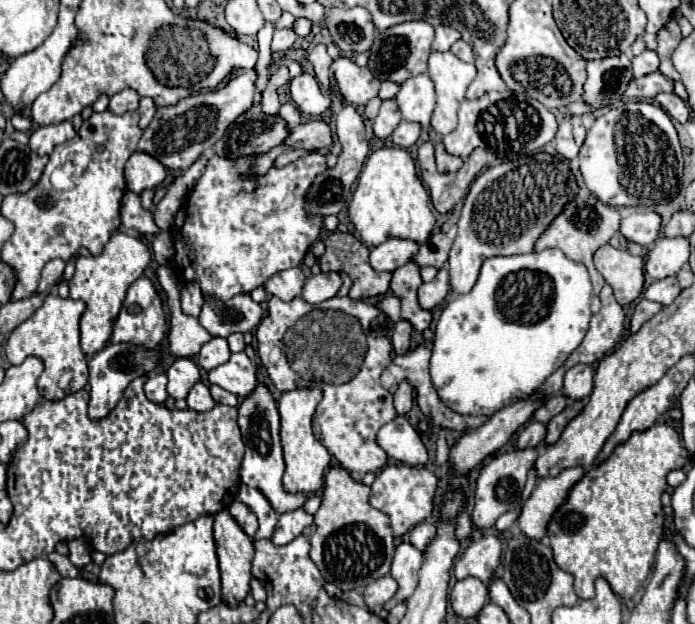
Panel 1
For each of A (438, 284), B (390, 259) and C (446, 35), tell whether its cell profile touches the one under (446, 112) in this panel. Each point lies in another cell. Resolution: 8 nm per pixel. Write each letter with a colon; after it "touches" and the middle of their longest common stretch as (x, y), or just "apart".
A: apart
B: apart
C: touches (440, 51)

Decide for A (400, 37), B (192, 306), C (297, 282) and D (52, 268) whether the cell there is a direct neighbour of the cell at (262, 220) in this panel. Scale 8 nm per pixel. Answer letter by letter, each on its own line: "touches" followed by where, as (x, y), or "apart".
A: apart
B: touches (198, 287)
C: touches (280, 271)
D: apart

